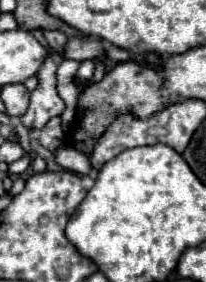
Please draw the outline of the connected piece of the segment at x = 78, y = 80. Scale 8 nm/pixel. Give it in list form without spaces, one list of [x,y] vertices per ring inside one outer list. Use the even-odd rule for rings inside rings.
[[[93,60],[81,62],[81,66],[79,66],[77,74],[75,74],[75,84],[79,86],[79,84],[83,84],[83,82],[89,82],[91,76],[93,76],[93,68],[95,68],[95,62],[93,62]]]

